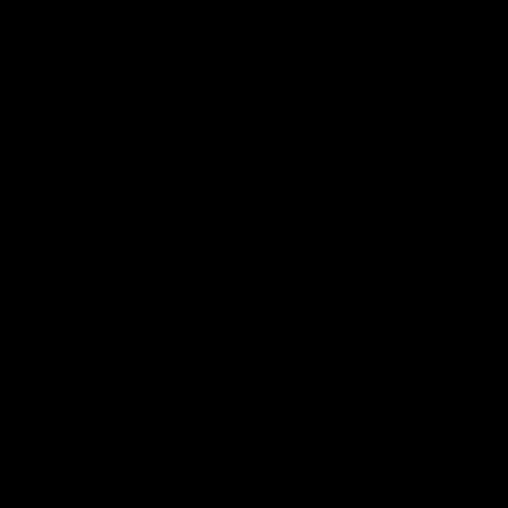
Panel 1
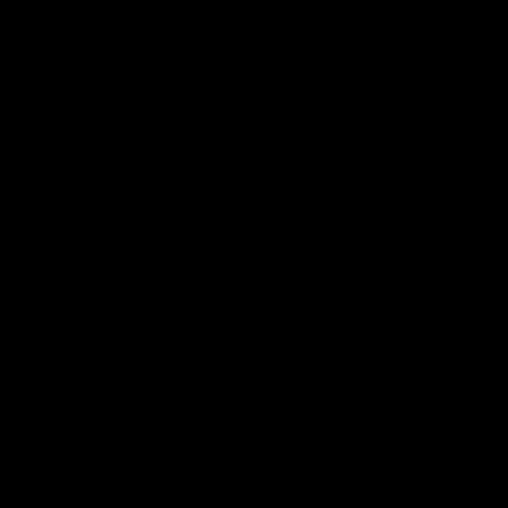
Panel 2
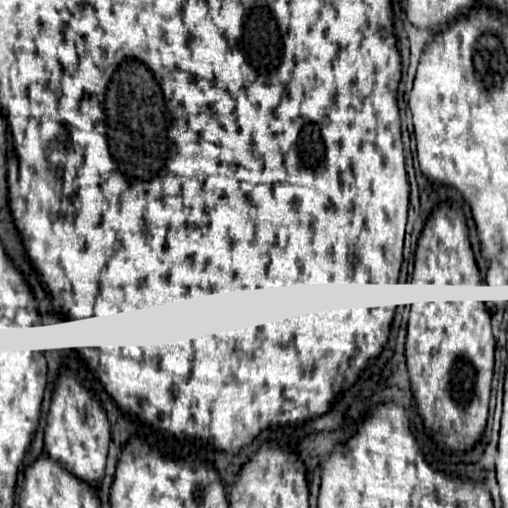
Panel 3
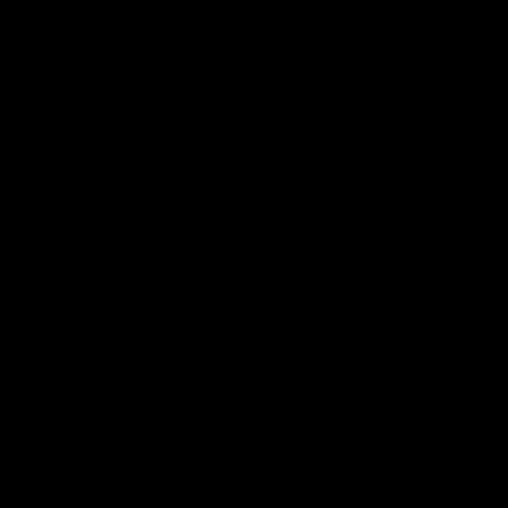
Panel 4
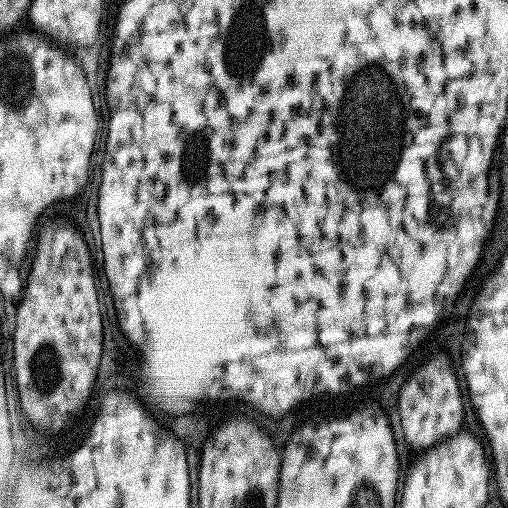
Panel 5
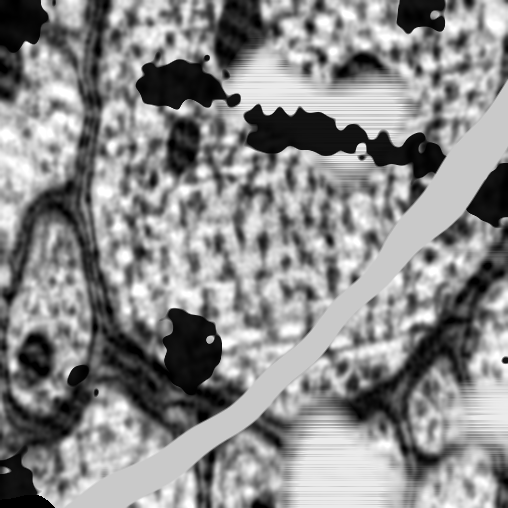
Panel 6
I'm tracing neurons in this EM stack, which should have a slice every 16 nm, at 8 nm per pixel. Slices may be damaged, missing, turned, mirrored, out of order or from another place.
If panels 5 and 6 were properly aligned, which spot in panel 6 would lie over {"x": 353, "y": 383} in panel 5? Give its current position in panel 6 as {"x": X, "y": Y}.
{"x": 360, "y": 390}

